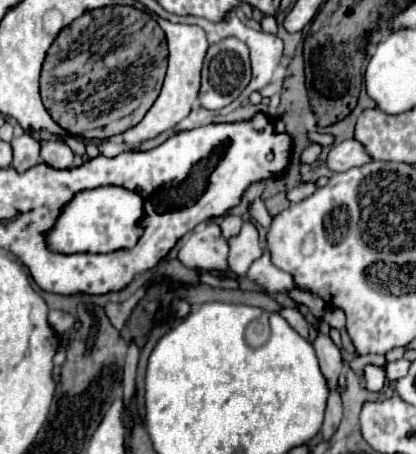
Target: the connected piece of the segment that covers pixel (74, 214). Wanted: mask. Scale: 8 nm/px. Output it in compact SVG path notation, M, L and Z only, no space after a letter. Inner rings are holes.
M102 186L78 192L62 210L56 226L48 232L48 246L54 252L104 254L120 248L132 248L142 236L138 220L142 218L142 198L136 192L118 186Z

